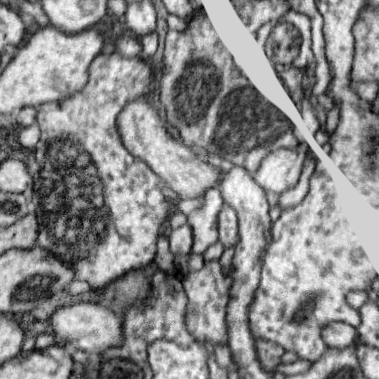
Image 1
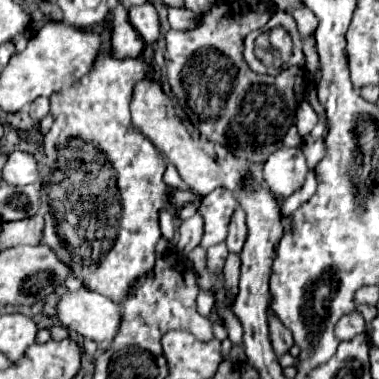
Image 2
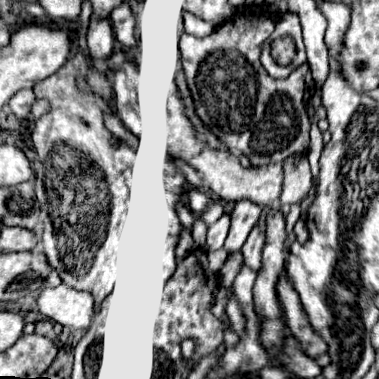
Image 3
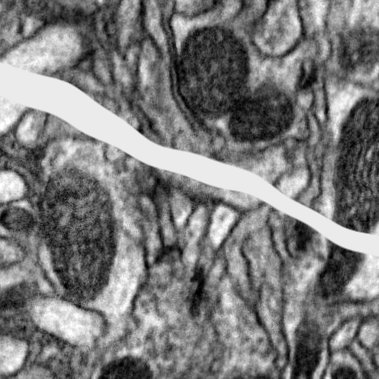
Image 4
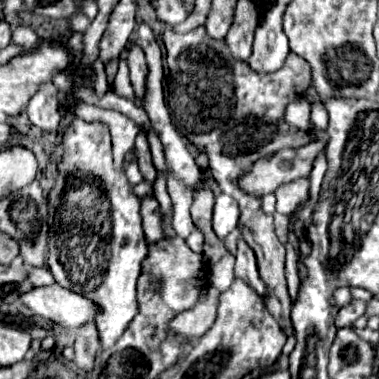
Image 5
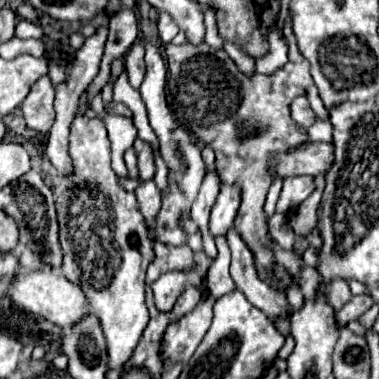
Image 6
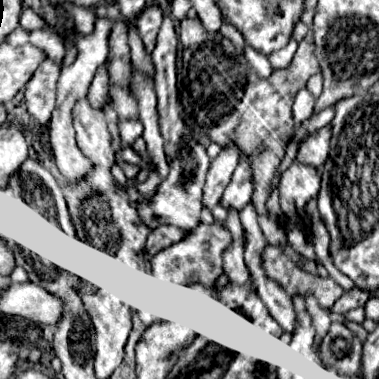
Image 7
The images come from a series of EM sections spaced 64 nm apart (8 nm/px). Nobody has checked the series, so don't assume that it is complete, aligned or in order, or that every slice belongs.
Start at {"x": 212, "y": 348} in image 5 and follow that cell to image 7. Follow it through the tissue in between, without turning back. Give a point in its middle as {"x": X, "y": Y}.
{"x": 215, "y": 375}

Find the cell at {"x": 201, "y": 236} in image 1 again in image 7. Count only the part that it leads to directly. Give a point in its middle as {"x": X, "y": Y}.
{"x": 238, "y": 194}

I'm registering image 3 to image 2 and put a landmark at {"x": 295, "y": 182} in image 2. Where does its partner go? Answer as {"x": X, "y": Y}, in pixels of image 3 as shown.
{"x": 302, "y": 181}

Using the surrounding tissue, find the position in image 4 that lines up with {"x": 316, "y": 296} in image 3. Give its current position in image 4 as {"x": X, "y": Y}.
{"x": 291, "y": 303}

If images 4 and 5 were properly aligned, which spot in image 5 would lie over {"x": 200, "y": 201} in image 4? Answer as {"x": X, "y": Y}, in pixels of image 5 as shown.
{"x": 200, "y": 193}

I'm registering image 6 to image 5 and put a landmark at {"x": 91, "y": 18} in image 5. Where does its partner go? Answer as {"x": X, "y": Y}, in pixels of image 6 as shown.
{"x": 96, "y": 24}

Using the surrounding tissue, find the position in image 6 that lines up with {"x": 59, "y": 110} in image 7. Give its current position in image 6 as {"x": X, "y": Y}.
{"x": 57, "y": 123}

